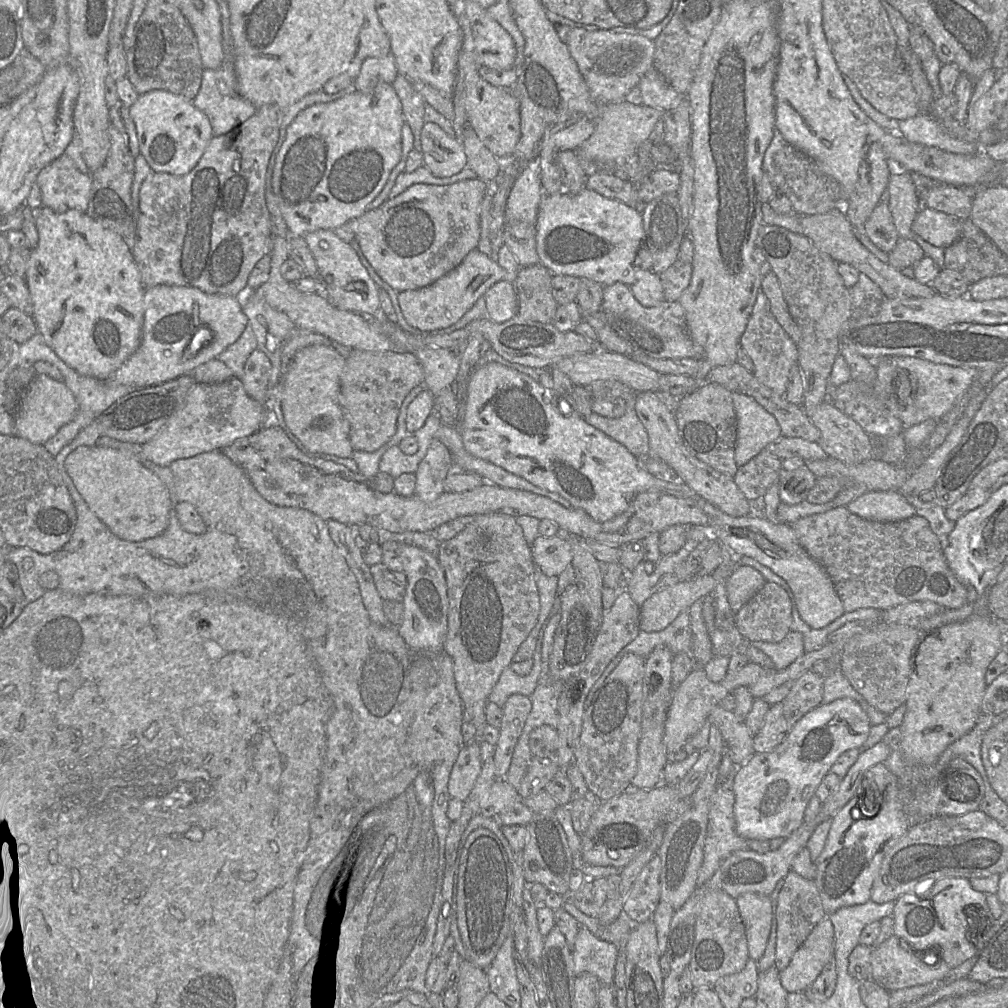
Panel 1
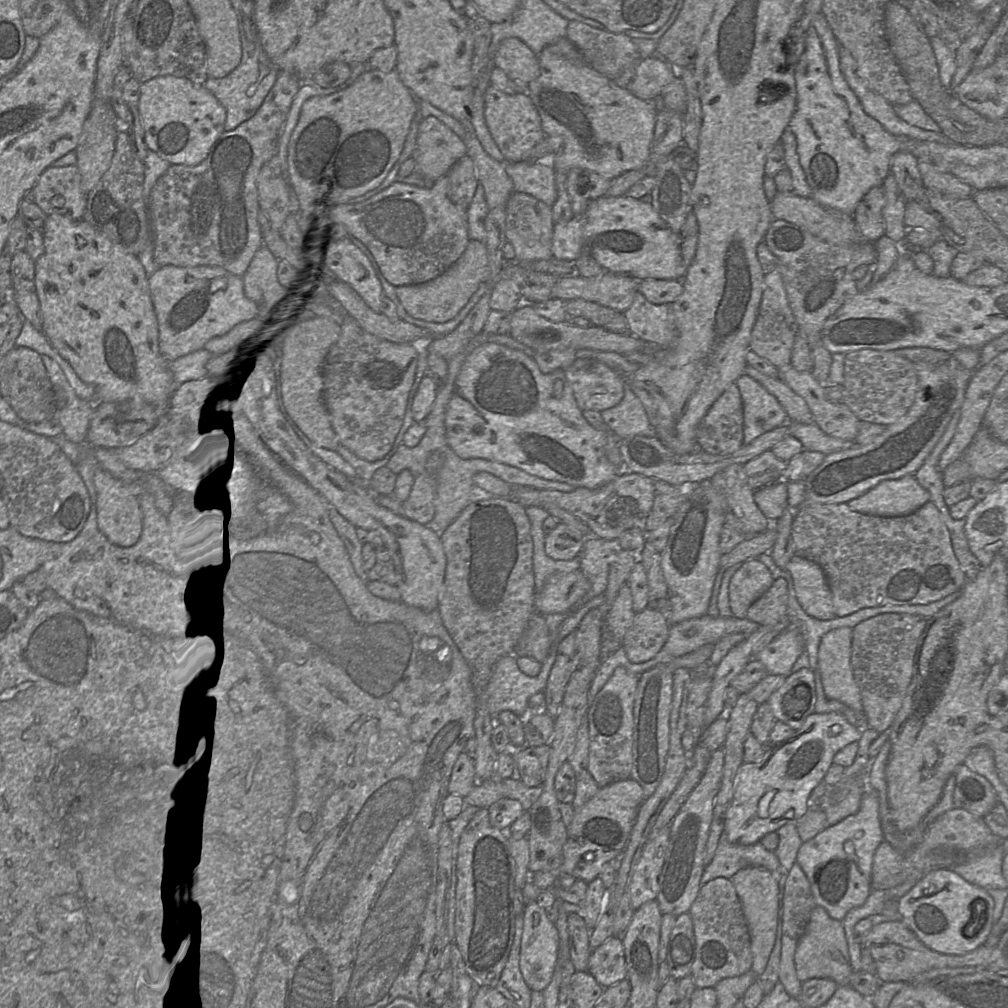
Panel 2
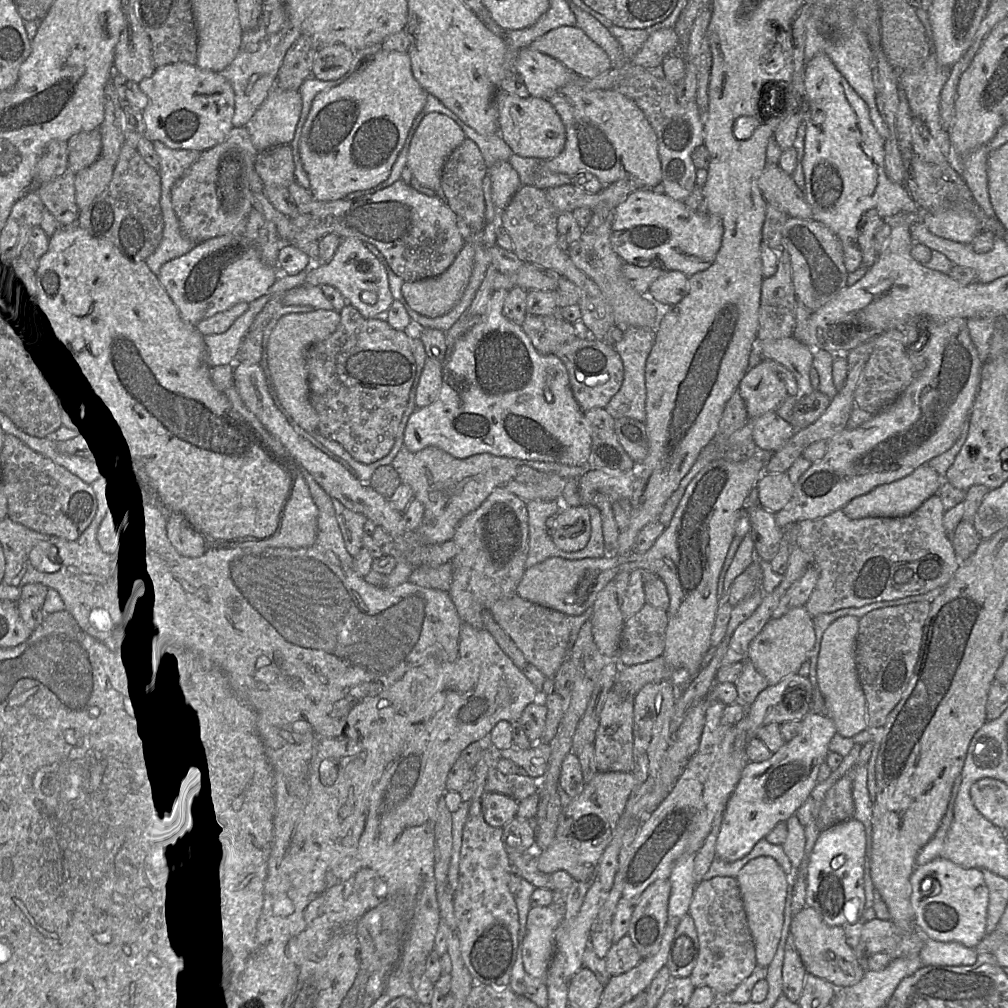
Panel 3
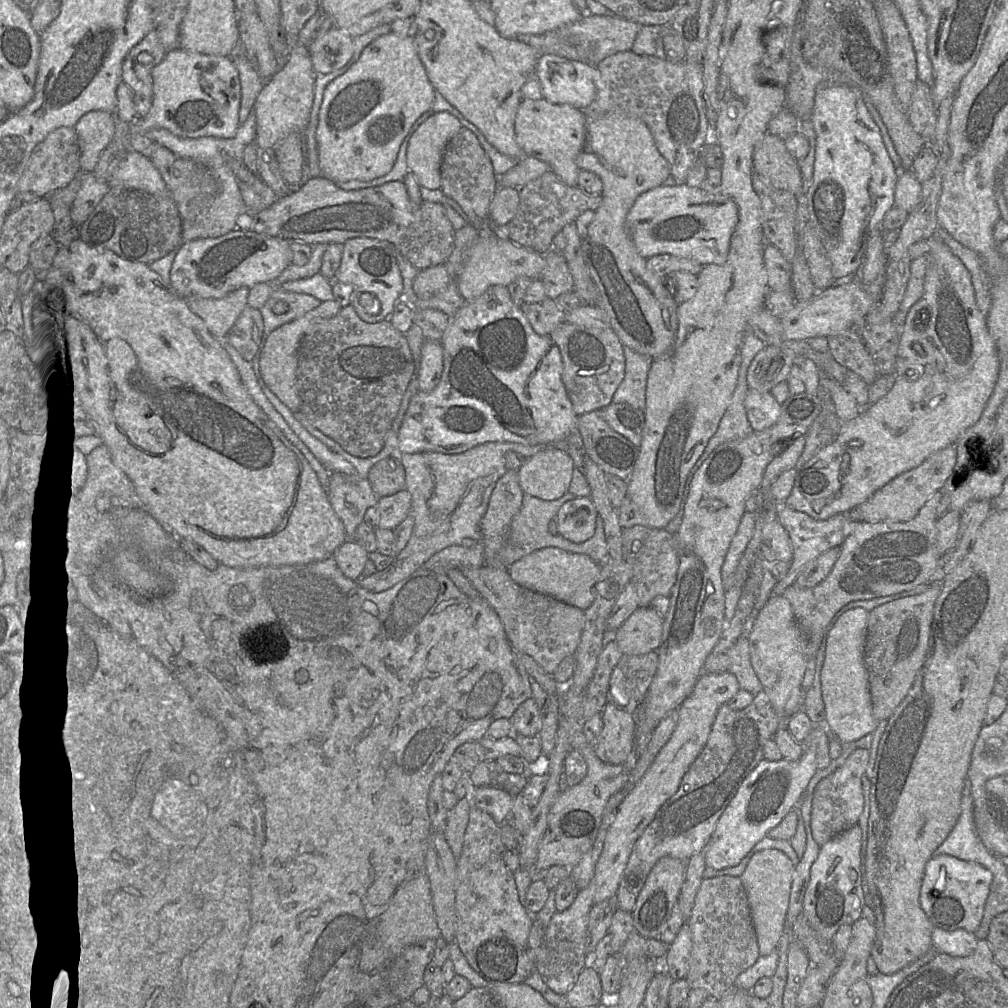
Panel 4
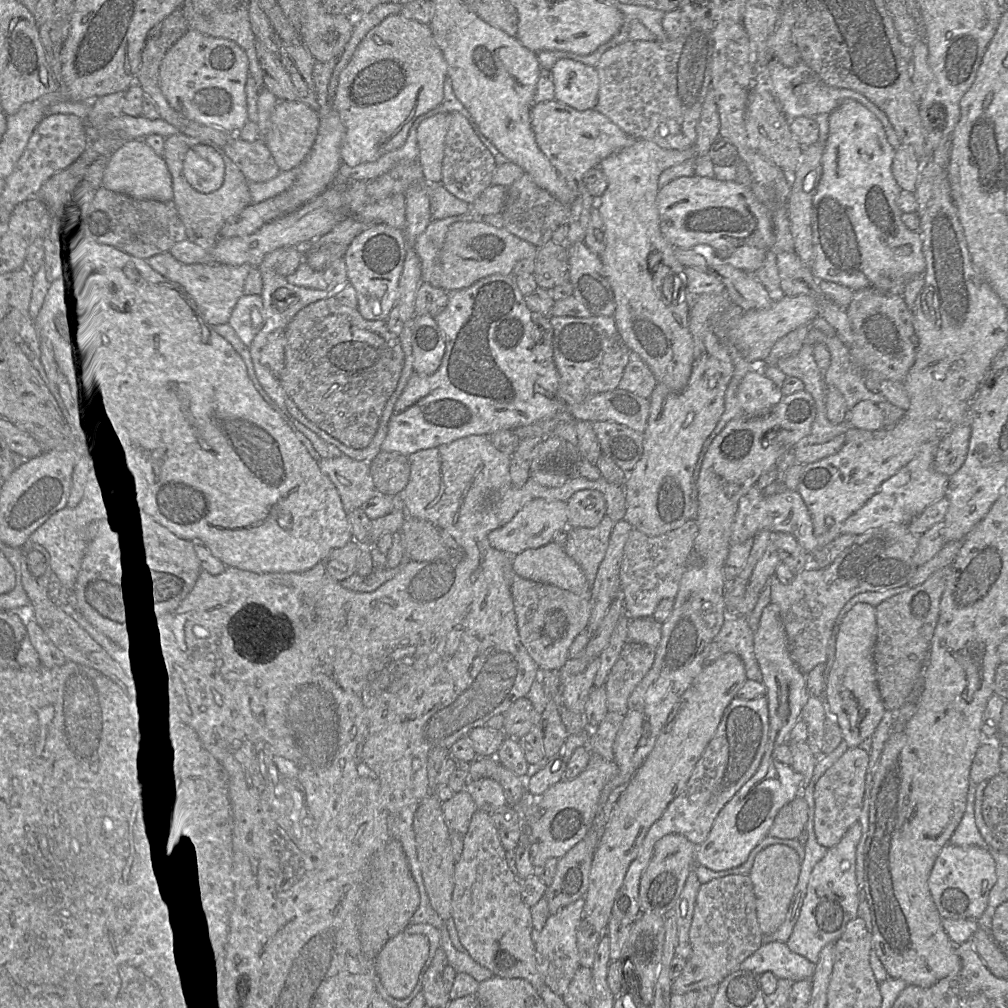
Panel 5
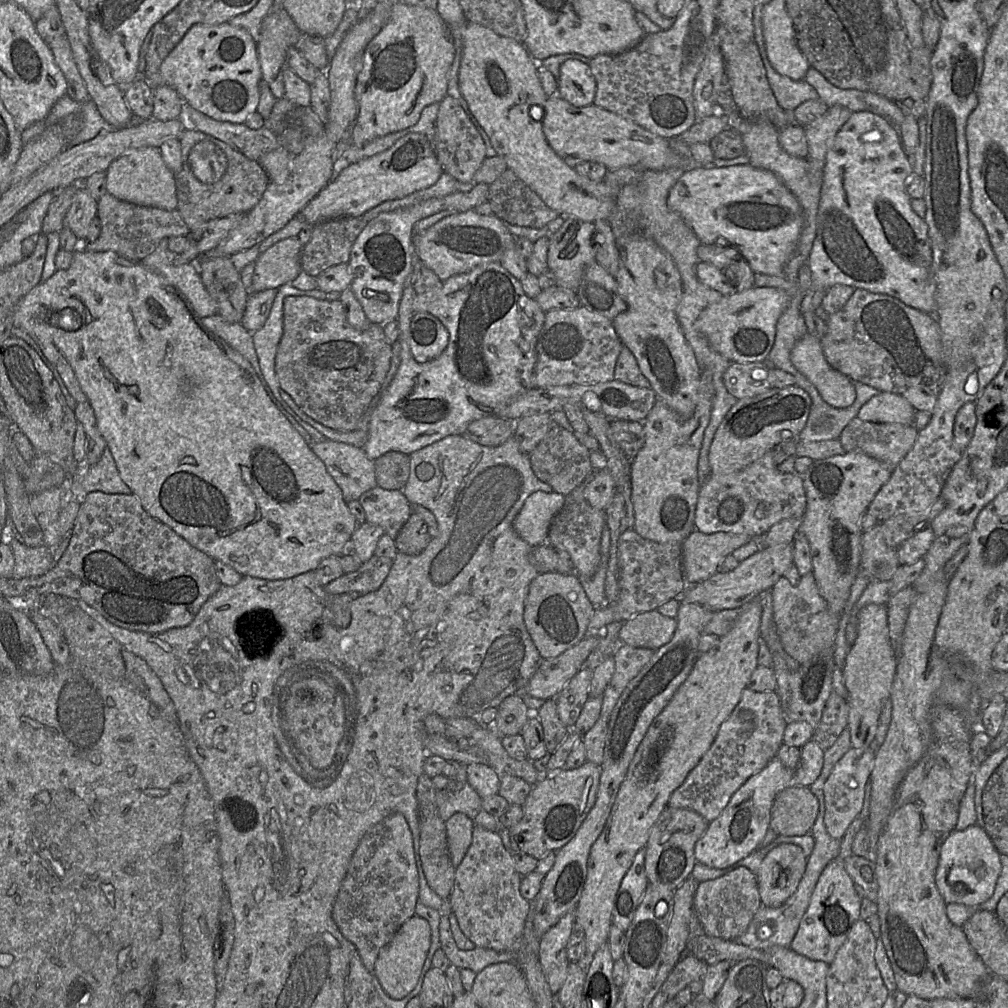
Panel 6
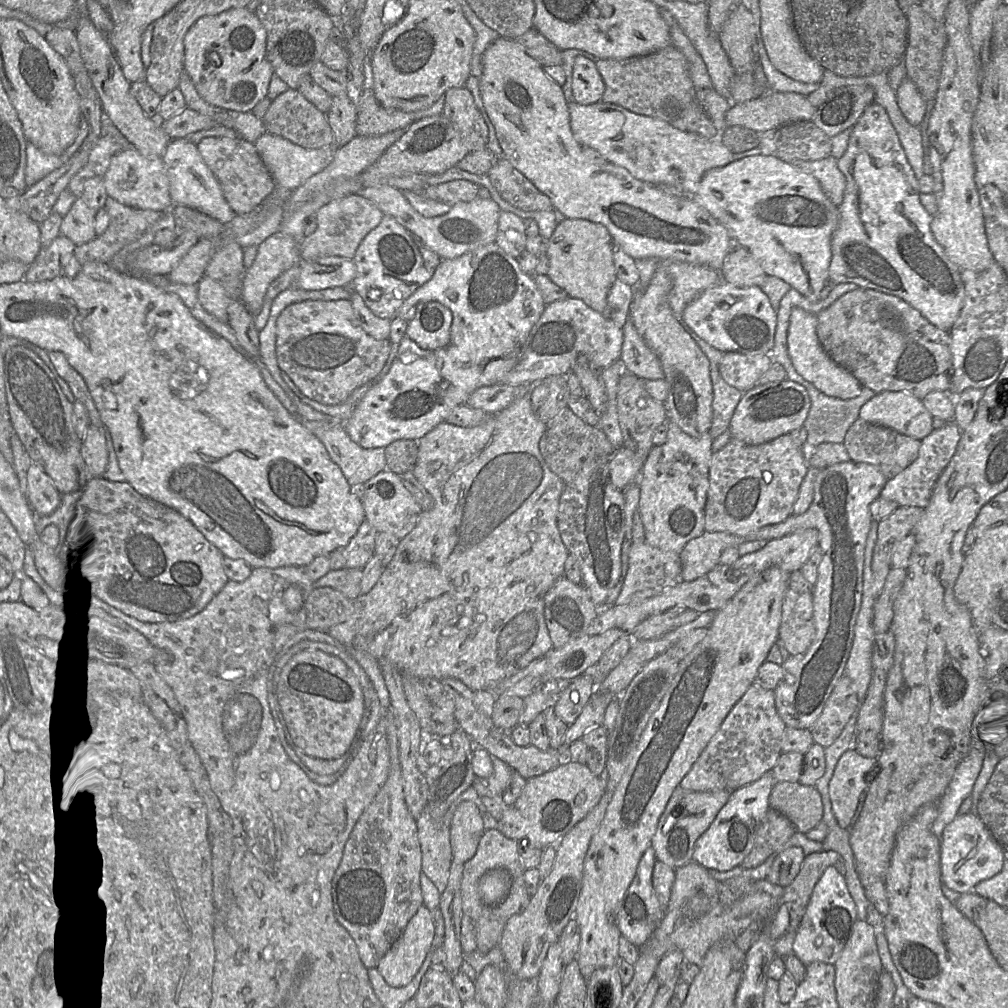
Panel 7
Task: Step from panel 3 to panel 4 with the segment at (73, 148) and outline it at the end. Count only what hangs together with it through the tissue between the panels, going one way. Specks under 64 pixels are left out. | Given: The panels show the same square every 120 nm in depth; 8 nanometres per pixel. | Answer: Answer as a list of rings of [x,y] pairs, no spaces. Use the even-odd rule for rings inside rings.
[[[104,110],[90,111],[76,123],[81,172],[94,171],[101,153],[113,138],[115,125],[115,112]]]

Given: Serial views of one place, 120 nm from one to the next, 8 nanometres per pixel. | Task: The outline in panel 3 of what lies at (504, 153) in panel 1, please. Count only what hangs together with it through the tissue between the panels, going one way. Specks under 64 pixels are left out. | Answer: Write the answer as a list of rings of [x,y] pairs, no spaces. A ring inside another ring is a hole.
[[[501,91],[497,100],[499,133],[513,154],[547,160],[559,155],[566,142],[566,129],[556,109],[548,99],[526,98]]]

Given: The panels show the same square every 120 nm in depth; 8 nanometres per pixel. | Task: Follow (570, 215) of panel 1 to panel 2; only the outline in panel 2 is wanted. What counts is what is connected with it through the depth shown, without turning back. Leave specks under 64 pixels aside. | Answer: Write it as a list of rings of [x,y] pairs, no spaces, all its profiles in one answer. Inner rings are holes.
[[[626,194],[602,196],[589,199],[587,209],[573,216],[568,222],[555,223],[553,230],[553,257],[561,260],[576,261],[584,252],[589,252],[605,271],[631,276],[639,281],[647,278],[681,279],[686,269],[682,266],[680,233],[672,231],[654,210],[651,203],[645,203]]]

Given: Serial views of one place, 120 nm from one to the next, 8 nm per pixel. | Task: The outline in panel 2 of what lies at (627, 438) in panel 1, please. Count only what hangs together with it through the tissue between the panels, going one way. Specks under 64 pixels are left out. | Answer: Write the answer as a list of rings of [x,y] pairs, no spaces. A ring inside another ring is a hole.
[[[627,381],[625,383],[622,400],[616,406],[601,411],[603,420],[617,439],[635,435],[654,437],[654,429],[642,402]]]

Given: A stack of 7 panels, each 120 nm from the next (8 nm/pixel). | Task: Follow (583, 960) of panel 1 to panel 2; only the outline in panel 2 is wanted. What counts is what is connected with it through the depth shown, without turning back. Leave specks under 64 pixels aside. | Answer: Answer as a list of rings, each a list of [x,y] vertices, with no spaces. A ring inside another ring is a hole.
[[[619,936],[608,938],[591,951],[587,971],[607,988],[626,978],[624,947]]]

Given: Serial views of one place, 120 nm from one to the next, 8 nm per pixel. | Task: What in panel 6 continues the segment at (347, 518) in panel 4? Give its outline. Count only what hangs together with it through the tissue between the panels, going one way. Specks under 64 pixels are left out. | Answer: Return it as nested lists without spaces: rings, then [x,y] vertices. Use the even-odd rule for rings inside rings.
[[[330,439],[314,441],[310,448],[323,461],[346,503],[359,500],[363,493],[378,486],[374,460],[362,448]]]

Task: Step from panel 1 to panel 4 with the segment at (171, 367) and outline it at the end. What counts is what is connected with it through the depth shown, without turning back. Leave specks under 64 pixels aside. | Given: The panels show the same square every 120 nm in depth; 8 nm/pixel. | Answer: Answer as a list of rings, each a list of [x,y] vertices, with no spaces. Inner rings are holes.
[[[234,228],[215,238],[198,238],[178,247],[178,252],[170,270],[170,285],[183,298],[199,296],[202,298],[222,298],[240,288],[249,289],[257,283],[275,282],[283,270],[291,263],[290,243],[287,239],[258,233],[251,229]]]

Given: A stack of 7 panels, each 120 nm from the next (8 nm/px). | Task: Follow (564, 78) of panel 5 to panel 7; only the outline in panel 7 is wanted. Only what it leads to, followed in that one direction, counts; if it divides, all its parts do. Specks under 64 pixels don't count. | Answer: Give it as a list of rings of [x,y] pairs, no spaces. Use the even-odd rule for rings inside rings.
[[[577,56],[572,71],[572,94],[576,103],[582,105],[601,101],[605,83],[593,60]]]

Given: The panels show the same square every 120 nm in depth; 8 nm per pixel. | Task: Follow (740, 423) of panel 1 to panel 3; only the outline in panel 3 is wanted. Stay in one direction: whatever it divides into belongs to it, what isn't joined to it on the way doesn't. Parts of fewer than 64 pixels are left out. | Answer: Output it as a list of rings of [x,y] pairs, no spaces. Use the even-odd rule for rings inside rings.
[[[763,359],[748,369],[739,383],[749,420],[776,411],[787,396],[785,384],[774,370],[774,363]]]

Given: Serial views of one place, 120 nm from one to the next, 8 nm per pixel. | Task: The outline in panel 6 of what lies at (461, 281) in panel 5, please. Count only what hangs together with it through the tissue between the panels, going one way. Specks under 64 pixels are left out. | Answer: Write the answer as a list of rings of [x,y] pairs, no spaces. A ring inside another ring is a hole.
[[[473,209],[448,216],[423,232],[415,232],[413,244],[423,264],[445,281],[488,263],[501,263],[505,251],[515,246],[515,237],[496,215],[480,215]]]

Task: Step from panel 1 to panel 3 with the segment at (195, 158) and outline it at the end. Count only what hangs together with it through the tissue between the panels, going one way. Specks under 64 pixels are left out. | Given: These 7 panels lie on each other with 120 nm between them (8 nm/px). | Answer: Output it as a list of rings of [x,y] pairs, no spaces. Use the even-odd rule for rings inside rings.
[[[177,62],[156,68],[139,86],[148,97],[142,115],[145,135],[151,141],[160,141],[172,149],[203,152],[222,142],[234,127],[234,90],[218,72]]]

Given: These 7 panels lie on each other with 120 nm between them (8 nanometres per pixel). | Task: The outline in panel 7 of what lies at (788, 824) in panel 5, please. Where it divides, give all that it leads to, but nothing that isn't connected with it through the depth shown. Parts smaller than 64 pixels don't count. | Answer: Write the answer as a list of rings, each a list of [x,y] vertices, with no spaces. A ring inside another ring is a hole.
[[[776,782],[769,797],[769,807],[785,815],[797,832],[807,833],[823,817],[821,794],[815,785],[800,782]]]

